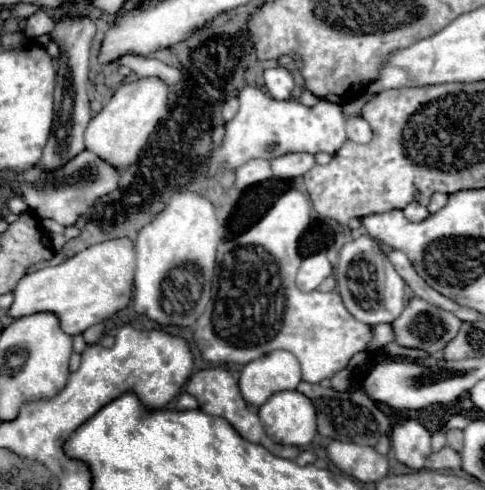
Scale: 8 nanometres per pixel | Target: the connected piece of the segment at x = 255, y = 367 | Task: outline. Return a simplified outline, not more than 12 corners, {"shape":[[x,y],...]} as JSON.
{"shape":[[273,351],[247,363],[239,389],[249,405],[301,383],[299,361]]}

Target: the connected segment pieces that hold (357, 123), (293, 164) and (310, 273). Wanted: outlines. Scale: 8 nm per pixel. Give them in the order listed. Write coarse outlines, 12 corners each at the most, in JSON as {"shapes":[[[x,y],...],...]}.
{"shapes":[[[345,117],[347,137],[369,143],[373,131],[363,117]],[[309,153],[283,155],[271,161],[277,179],[295,179],[315,165]],[[325,253],[303,259],[297,273],[301,291],[315,291],[333,273]]]}

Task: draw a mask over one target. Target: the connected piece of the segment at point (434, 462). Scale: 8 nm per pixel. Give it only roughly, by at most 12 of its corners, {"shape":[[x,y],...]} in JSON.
{"shape":[[451,447],[435,451],[425,461],[425,469],[461,469],[457,451]]}

